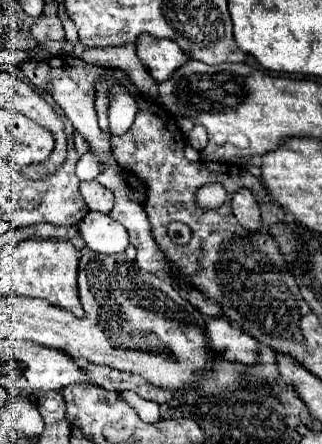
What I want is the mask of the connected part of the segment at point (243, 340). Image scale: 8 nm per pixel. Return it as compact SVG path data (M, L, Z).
M207 319L207 335L215 355L223 355L231 363L251 365L259 359L257 339L233 327L227 319Z

